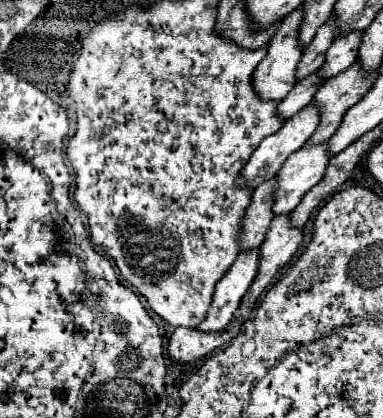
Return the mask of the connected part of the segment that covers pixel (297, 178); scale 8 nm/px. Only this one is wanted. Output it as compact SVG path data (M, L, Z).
M326 142L318 146L302 146L292 156L288 156L286 164L276 174L274 184L274 216L282 216L292 212L302 196L316 186L330 162Z

